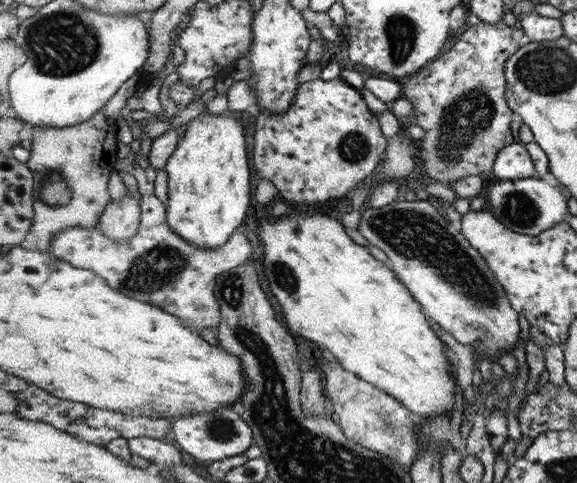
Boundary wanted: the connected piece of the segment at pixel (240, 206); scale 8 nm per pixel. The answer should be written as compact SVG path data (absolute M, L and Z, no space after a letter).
M206 112L191 121L186 137L168 162L168 220L176 234L200 248L224 246L246 218L252 194L242 126L228 112L218 116Z

